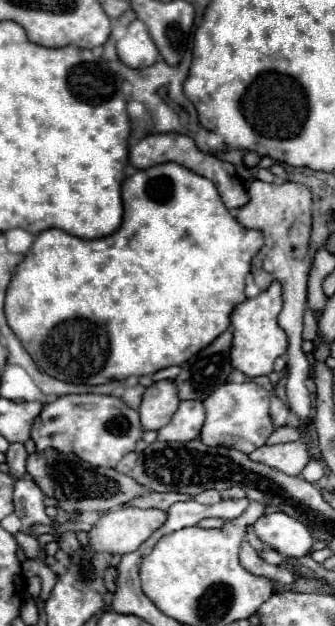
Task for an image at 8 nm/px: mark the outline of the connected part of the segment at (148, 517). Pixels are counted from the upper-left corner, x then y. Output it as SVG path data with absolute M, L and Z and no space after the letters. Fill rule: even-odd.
M119 507L113 511L103 513L93 529L89 531L89 547L95 553L109 553L109 555L125 555L139 549L139 545L157 531L167 521L167 511L163 509L139 509L139 507Z

